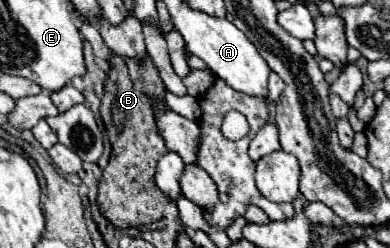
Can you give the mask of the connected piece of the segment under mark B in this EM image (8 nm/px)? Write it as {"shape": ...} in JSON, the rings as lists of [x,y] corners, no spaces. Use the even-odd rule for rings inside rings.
{"shape":[[[112,55],[112,71],[104,89],[100,113],[112,145],[112,155],[98,187],[98,205],[102,215],[118,229],[148,225],[164,217],[176,219],[176,205],[154,185],[156,163],[168,151],[154,127],[150,111],[150,95],[164,101],[164,83],[154,63],[150,57],[138,65],[130,59],[118,59],[118,55]]]}

